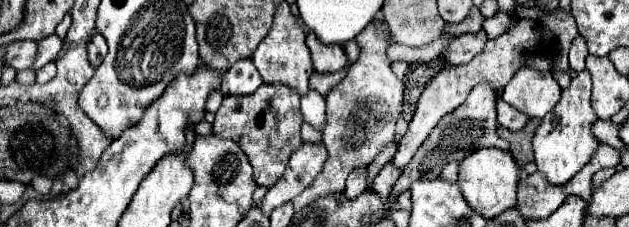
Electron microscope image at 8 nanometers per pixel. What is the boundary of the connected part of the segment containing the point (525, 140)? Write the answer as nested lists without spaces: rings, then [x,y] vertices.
[[[531,119],[521,131],[509,131],[505,127],[499,125],[499,135],[503,139],[507,139],[511,143],[511,155],[515,159],[515,163],[523,169],[527,163],[533,161],[533,147],[531,147],[531,139],[535,135],[535,129],[539,127],[541,119]]]

